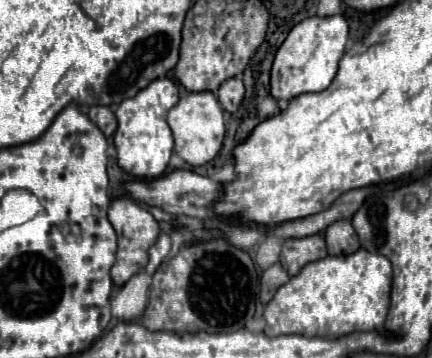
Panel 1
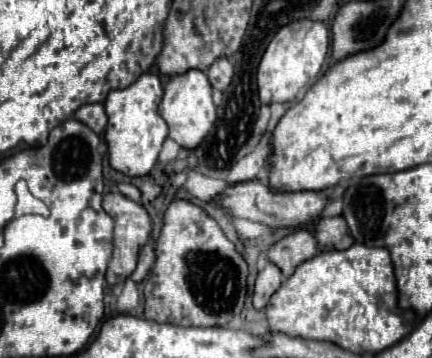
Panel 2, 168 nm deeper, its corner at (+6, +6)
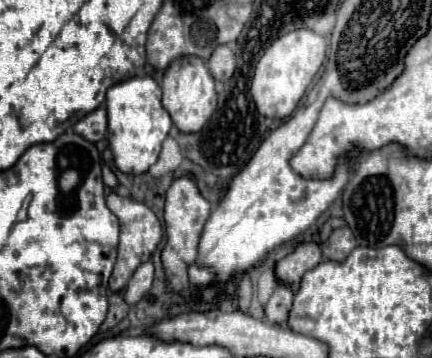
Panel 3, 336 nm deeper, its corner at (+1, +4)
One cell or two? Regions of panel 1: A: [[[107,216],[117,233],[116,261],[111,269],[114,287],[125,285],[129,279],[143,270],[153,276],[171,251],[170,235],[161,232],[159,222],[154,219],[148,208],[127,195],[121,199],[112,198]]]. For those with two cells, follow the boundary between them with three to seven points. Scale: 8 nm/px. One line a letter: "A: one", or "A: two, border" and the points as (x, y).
A: two, border (161, 232), (147, 251), (148, 259), (144, 267), (145, 269)

